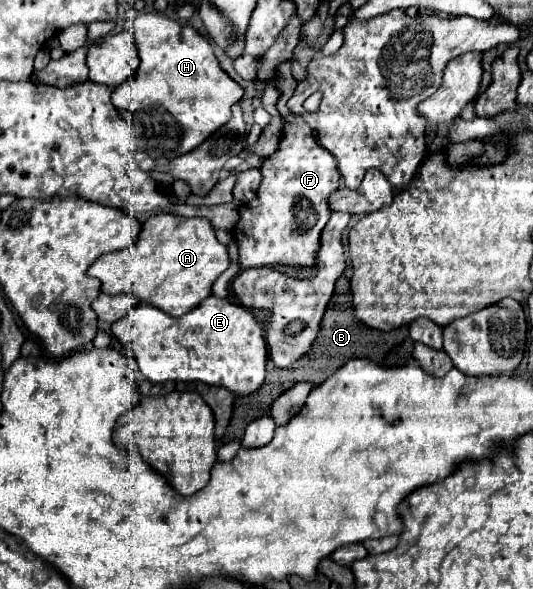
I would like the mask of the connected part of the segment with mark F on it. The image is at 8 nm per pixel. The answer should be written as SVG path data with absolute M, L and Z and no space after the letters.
M301 115L285 117L287 127L279 149L263 161L263 181L257 189L257 197L249 203L239 207L239 221L235 225L235 241L239 245L239 263L241 267L263 267L263 265L289 265L289 267L315 267L317 265L317 251L319 251L319 237L323 227L331 217L329 209L329 195L339 189L339 171L335 159L327 149L319 145L311 127L303 121Z

